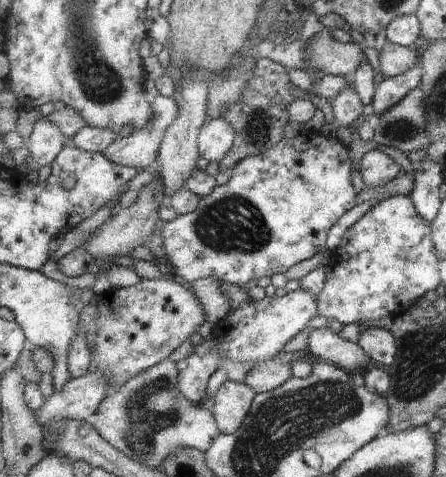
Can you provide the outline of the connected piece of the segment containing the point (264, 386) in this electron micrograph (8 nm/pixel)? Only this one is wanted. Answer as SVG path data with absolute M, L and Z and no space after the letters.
M275 359L253 362L246 383L258 394L272 391L293 378L289 363Z

